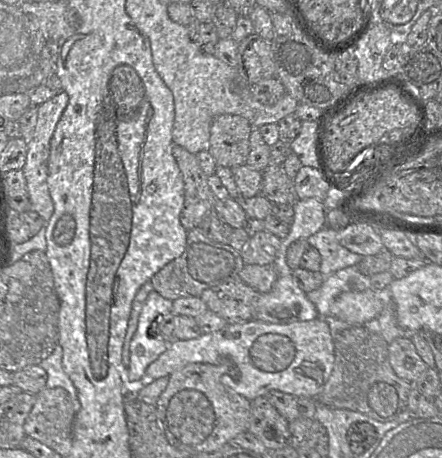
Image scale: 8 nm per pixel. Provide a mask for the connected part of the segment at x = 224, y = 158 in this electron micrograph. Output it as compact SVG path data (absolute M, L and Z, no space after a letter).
M222 114L213 119L207 151L217 166L234 168L245 164L252 129L249 121L241 115Z

